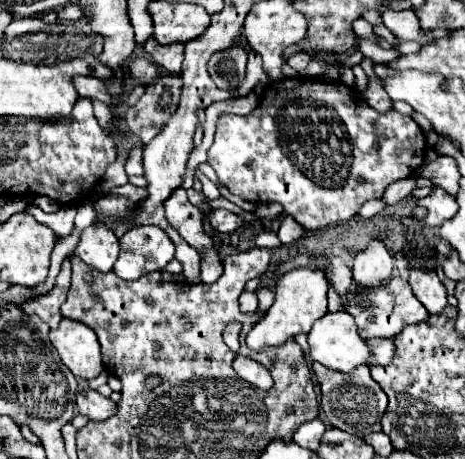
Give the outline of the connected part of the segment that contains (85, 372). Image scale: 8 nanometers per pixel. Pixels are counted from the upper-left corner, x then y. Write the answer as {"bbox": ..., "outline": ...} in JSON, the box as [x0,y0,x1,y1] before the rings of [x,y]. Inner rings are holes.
{"bbox":[50,317,104,379],"outline":[[[64,317],[58,329],[50,331],[50,339],[74,377],[94,379],[104,371],[98,337],[84,323]]]}

